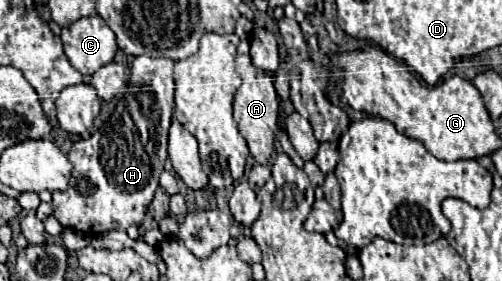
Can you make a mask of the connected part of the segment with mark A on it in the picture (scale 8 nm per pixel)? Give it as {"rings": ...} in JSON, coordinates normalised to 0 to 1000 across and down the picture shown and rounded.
{"rings":[[[494,192],[470,199],[470,256],[482,278],[482,306],[474,313],[474,327],[466,342],[466,434],[474,441],[478,477],[490,491],[498,548],[506,555],[506,569],[518,584],[534,584],[538,548],[546,534],[546,463],[554,456],[558,349],[546,320],[542,270],[518,242],[510,242],[498,221]]]}

